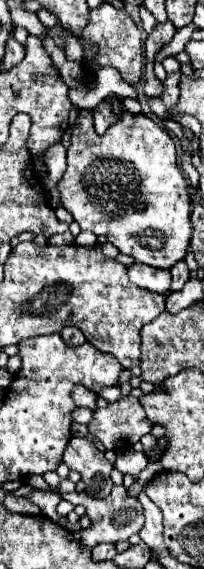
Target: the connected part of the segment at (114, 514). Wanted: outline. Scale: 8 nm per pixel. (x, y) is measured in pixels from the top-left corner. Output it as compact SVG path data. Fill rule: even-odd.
M56 472L52 474L44 474L44 480L50 486L50 492L60 494L62 499L72 503L74 506L82 505L86 508L86 516L92 520L92 526L86 530L80 530L78 536L84 544L88 544L88 548L94 548L100 542L120 542L120 540L128 540L132 534L138 534L140 528L144 526L144 508L138 502L138 498L130 496L128 490L124 486L114 486L110 496L106 496L104 500L98 498L90 498L85 492L62 493L60 492L60 478Z

